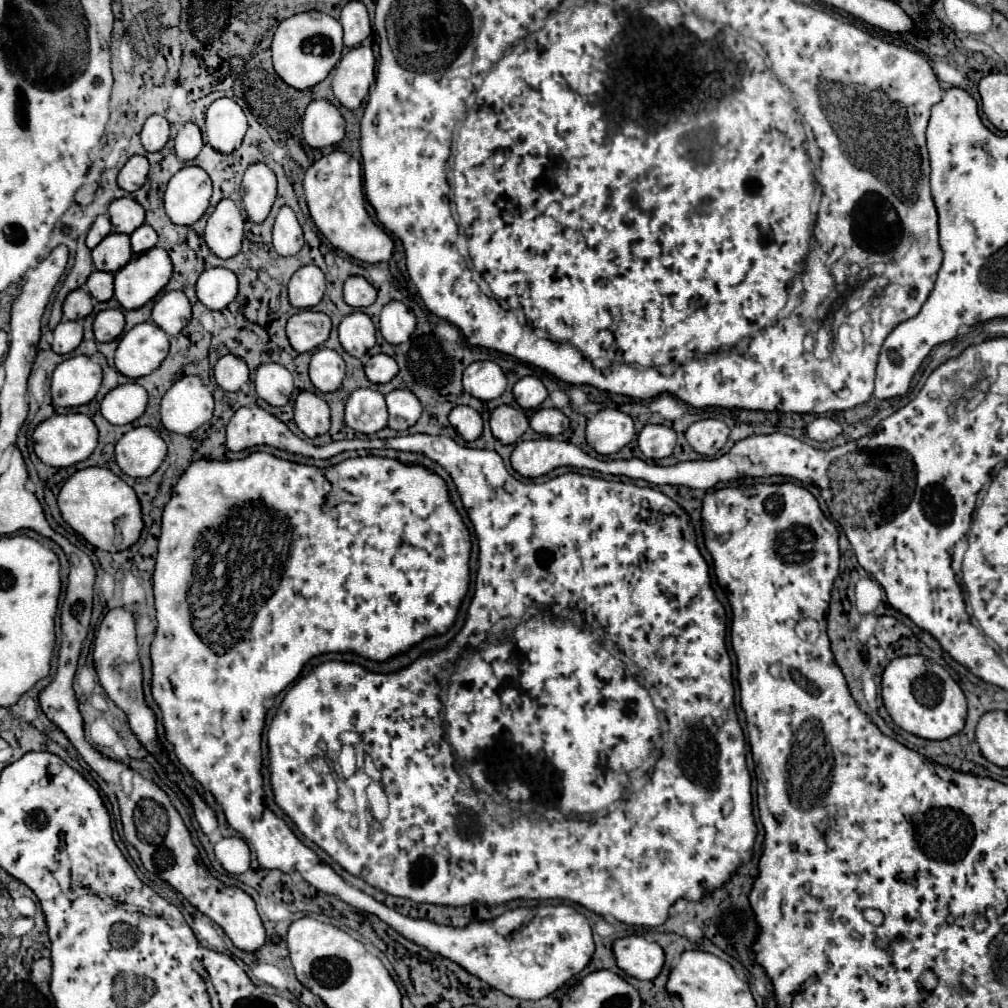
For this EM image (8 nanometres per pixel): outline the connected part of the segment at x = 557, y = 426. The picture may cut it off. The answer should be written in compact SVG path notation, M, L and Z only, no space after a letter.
M540 408L534 412L534 416L530 418L530 428L538 434L546 434L546 436L558 436L564 430L568 430L568 418L556 410L556 408Z

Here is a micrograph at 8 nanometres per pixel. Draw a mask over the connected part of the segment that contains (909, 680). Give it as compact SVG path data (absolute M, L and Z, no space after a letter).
M900 656L894 658L882 674L882 700L890 718L906 732L928 738L944 740L958 734L966 720L966 698L952 676L926 656Z

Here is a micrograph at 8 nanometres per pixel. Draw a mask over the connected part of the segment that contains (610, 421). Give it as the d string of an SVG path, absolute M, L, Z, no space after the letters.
M602 410L588 420L586 442L602 456L616 454L634 438L632 418L620 410Z

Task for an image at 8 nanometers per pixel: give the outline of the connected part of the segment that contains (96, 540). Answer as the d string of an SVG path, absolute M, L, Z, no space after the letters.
M92 466L74 472L58 494L58 506L64 522L82 534L90 544L106 552L118 552L132 546L142 530L142 514L136 492L108 468Z

